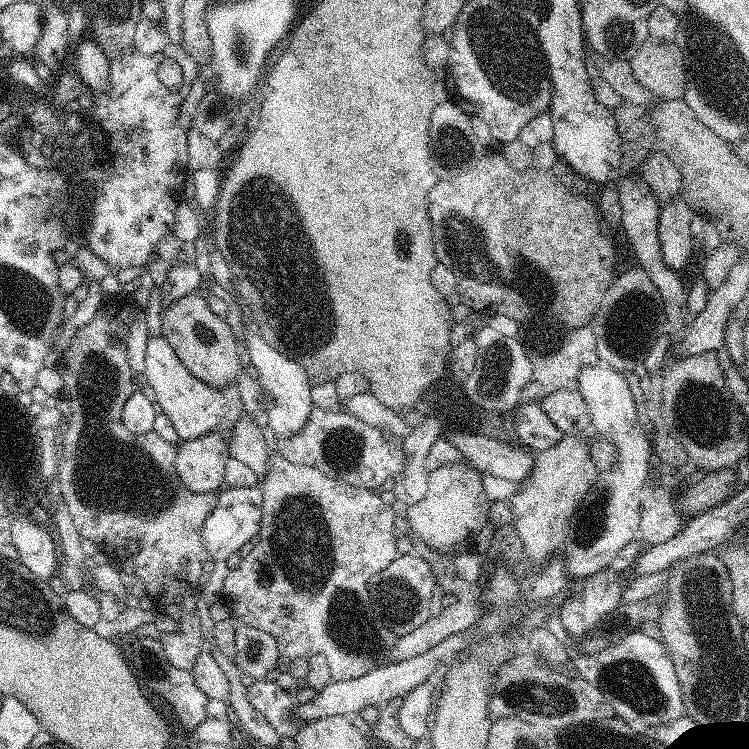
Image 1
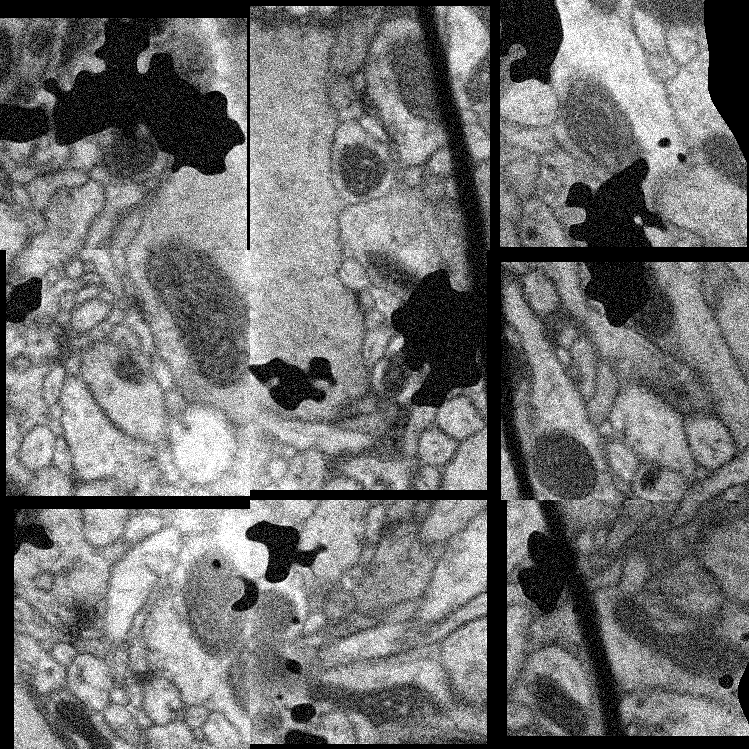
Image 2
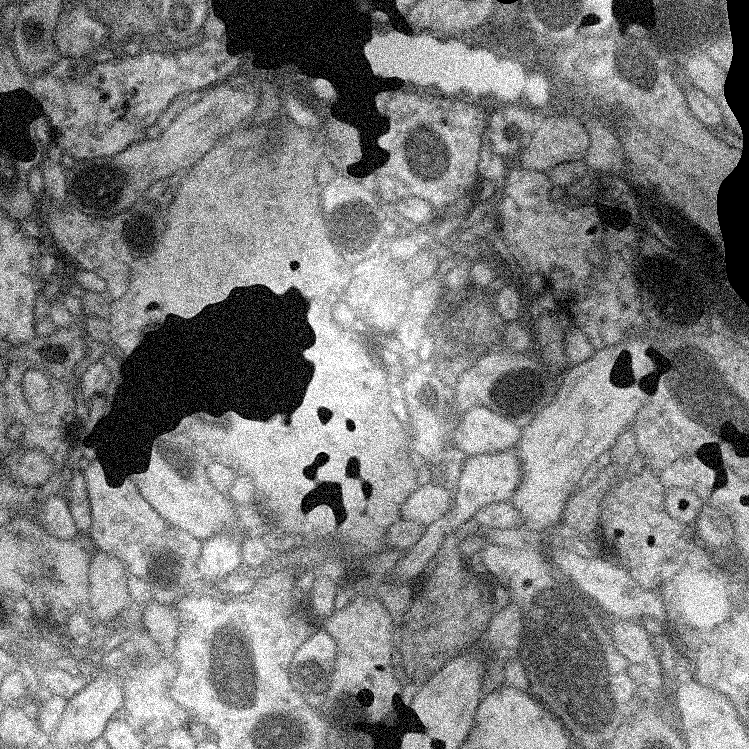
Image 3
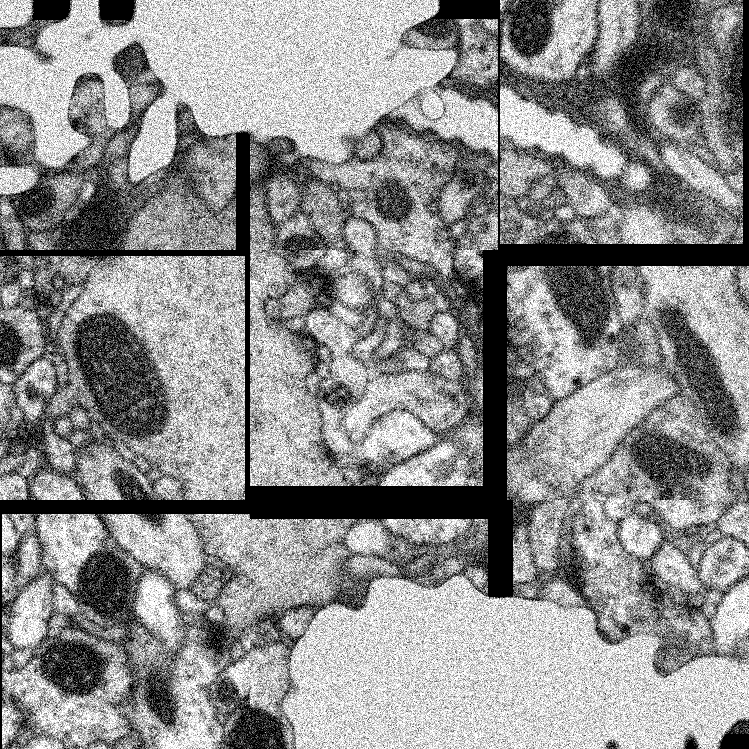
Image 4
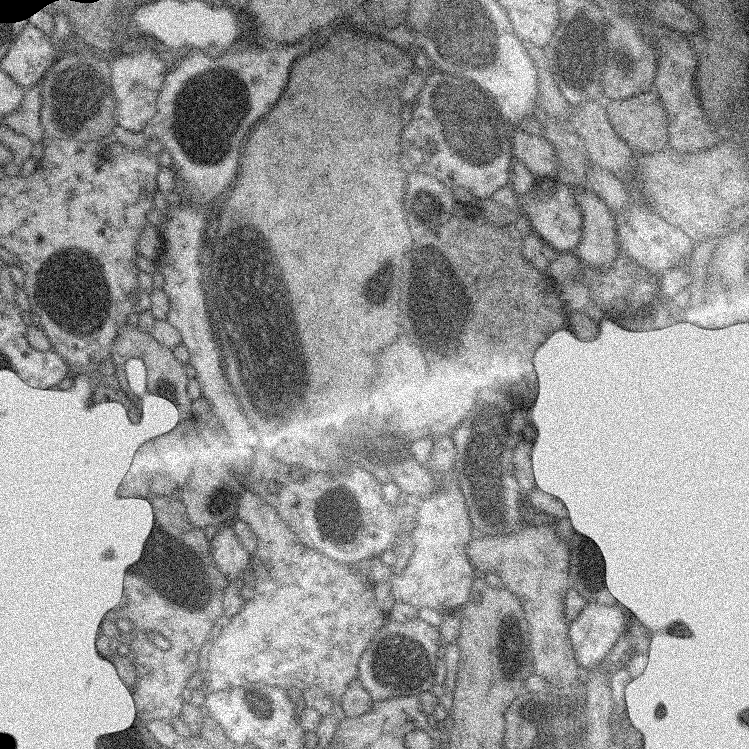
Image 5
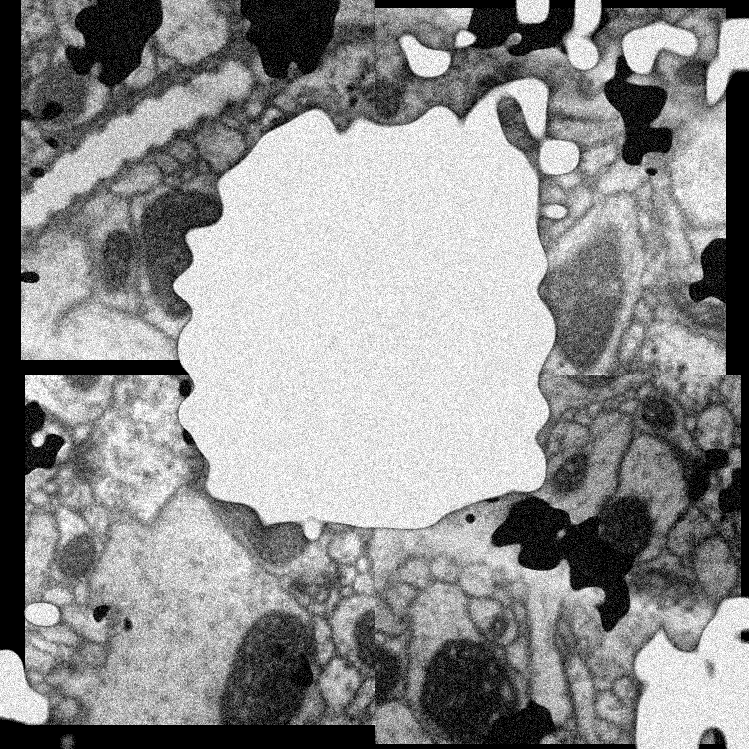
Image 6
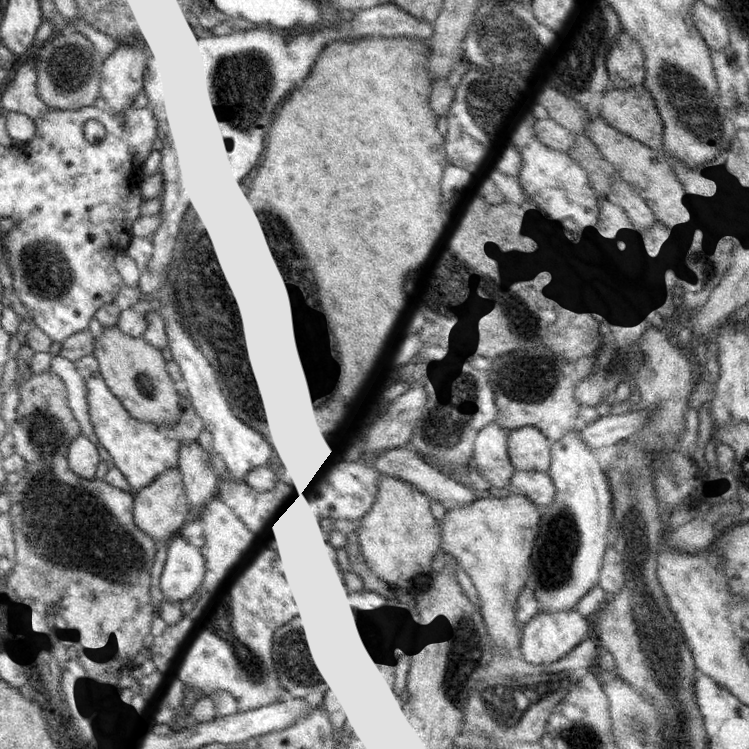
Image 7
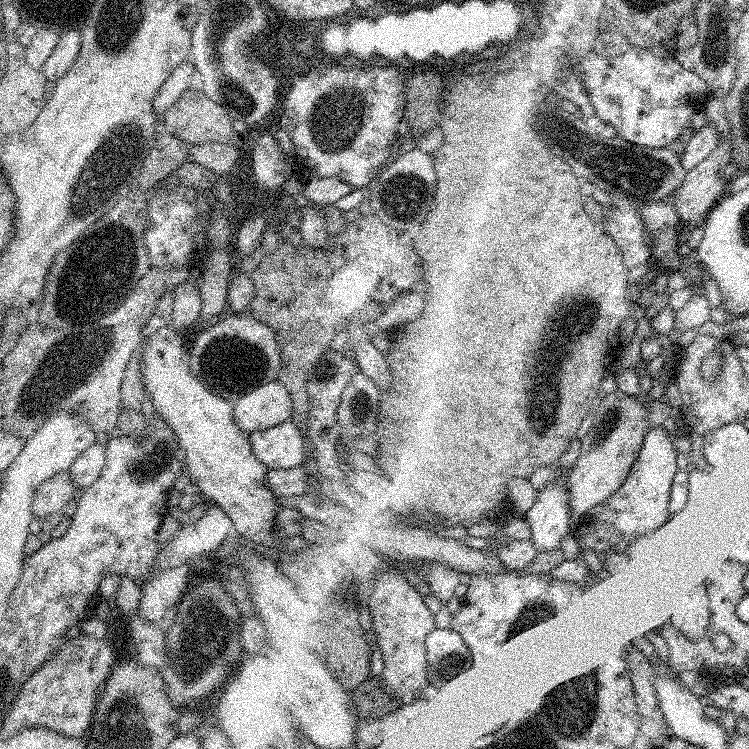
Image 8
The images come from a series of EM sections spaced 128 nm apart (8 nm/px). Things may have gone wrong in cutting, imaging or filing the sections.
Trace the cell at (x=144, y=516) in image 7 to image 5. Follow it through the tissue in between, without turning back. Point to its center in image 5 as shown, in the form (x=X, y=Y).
(x=212, y=497)

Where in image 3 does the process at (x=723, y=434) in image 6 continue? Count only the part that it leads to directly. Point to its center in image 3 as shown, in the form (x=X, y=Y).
(x=78, y=501)

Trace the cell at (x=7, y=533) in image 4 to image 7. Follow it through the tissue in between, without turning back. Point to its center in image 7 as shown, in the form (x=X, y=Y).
(x=83, y=456)

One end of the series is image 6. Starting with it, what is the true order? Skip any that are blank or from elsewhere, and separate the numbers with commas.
6, 4, 3, 8, 2, 1, 7, 5

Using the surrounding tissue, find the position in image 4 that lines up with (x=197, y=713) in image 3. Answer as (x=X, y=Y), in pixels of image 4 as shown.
(x=123, y=726)

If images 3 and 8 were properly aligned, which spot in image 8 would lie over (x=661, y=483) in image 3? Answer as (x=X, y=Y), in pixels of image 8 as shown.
(x=107, y=457)

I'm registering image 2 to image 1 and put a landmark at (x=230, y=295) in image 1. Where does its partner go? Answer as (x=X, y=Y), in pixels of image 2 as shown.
(x=148, y=324)

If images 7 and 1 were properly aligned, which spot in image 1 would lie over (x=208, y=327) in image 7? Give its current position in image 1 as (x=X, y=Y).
(x=261, y=264)

